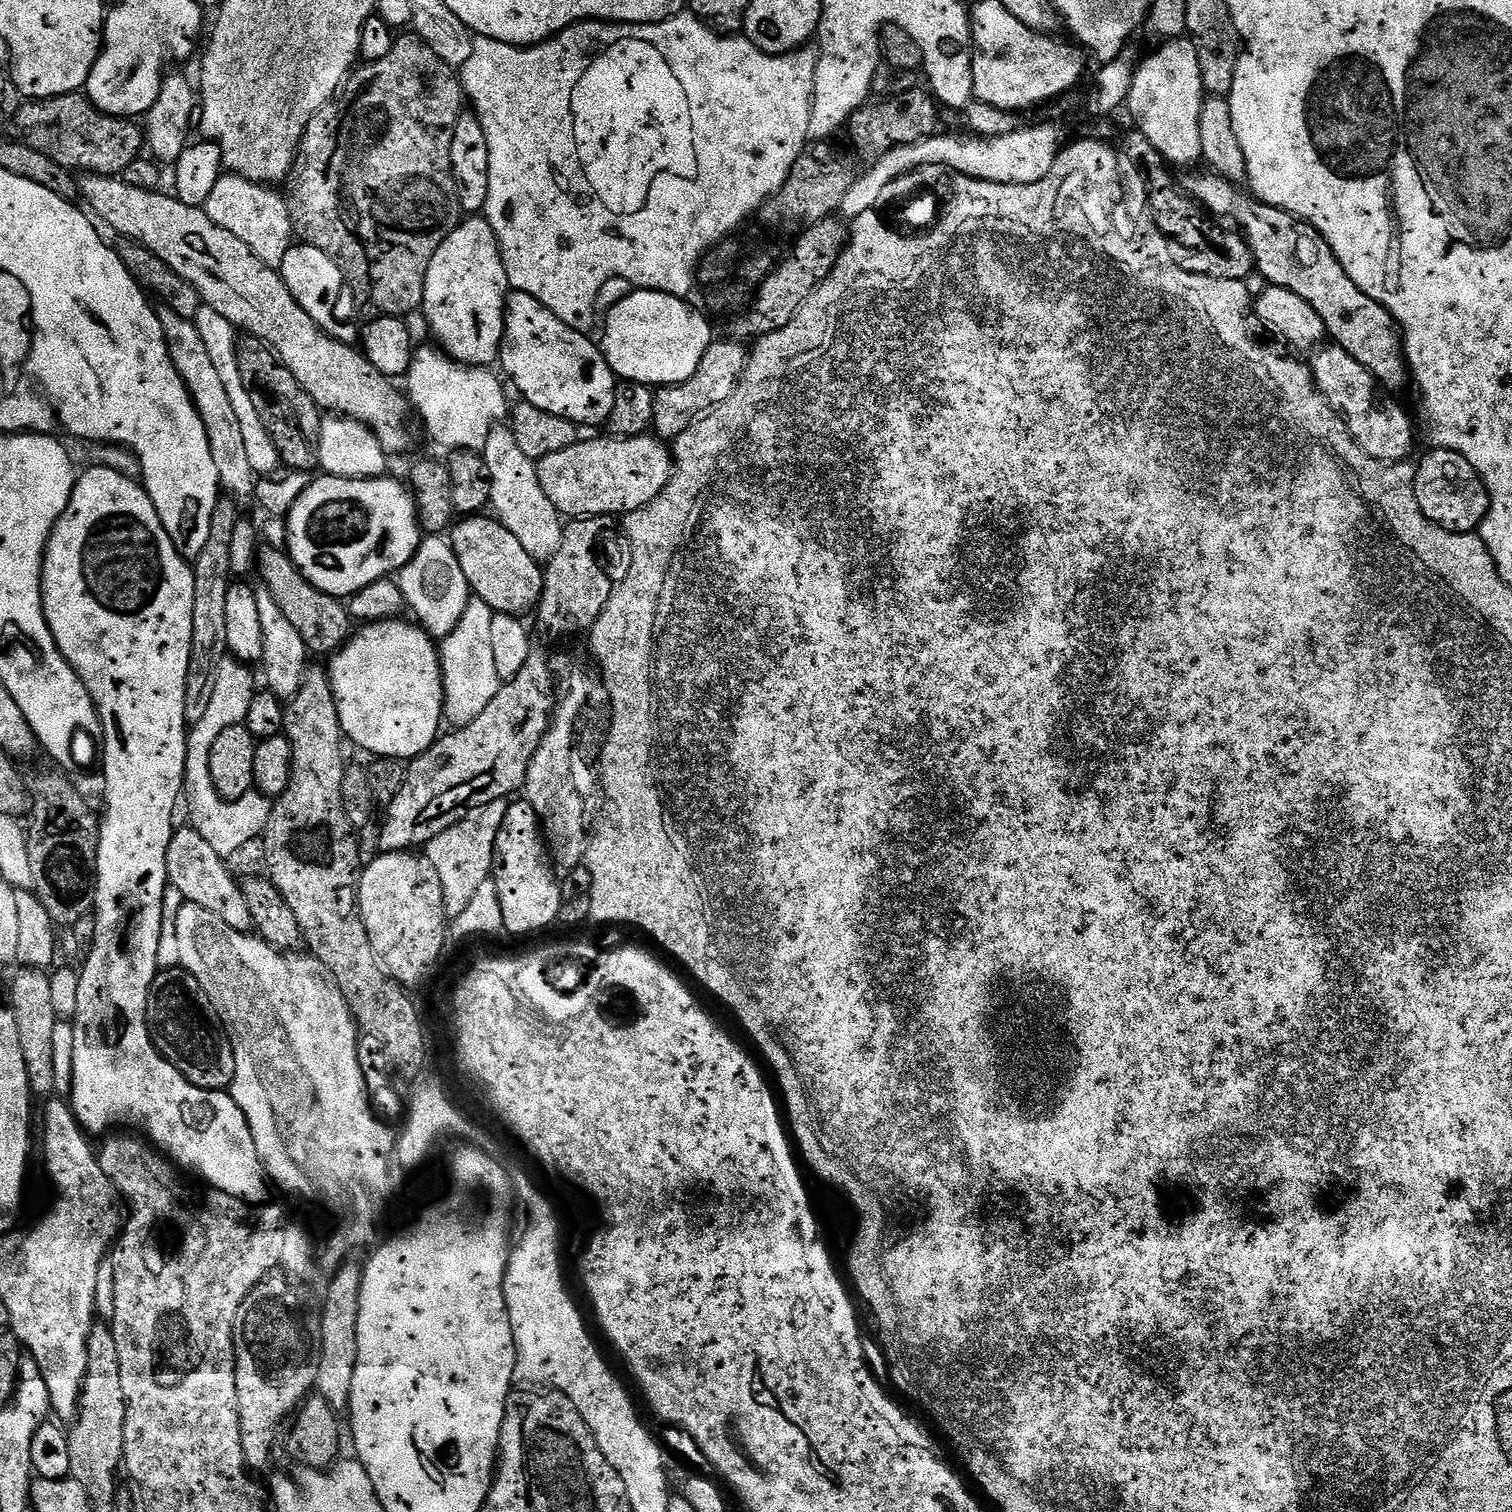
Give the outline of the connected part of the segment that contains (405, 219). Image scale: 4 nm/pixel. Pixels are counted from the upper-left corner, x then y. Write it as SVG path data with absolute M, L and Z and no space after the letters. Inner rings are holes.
M408 34L395 37L392 49L386 57L365 63L362 66L364 68L357 67L343 85L342 95L329 100L325 108L314 114L310 126L306 126L306 134L300 143L300 153L296 155L292 172L286 181L288 187L286 199L293 233L303 243L322 250L322 254L326 254L335 264L339 264L349 293L352 291L358 299L365 300L372 308L377 308L375 311L381 316L401 318L406 317L411 311L422 308L426 290L426 270L430 270L430 262L434 259L434 254L438 254L438 246L442 246L442 242L450 238L450 234L460 225L462 219L458 190L450 162L450 142L454 142L454 126L466 104L464 85L457 69L442 62L442 58L438 58L438 54L434 54L434 50L430 50L430 46L426 46L426 42L419 36L404 35Z

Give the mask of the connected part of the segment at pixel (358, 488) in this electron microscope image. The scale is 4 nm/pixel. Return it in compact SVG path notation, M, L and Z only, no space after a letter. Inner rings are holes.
M320 474L320 477L313 479L309 487L297 498L291 510L286 515L288 540L286 551L292 557L294 563L298 566L298 570L302 570L302 574L311 582L318 590L322 590L326 594L337 598L347 598L353 596L358 590L362 590L366 586L370 586L370 582L378 582L385 578L391 577L393 574L399 573L400 569L405 568L414 558L414 554L418 550L422 539L422 529L420 521L416 514L416 500L412 497L411 491L403 483L400 484L396 480L391 480L391 475L374 476L370 480L351 480L350 478L338 478L337 476L329 476Z

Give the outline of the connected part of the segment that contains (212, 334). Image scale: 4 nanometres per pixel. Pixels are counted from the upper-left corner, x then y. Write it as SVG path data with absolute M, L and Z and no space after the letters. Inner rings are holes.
M202 304L196 315L196 328L202 334L202 340L206 342L206 350L210 353L210 358L217 367L217 373L225 386L226 394L229 395L230 402L233 403L233 411L236 412L238 422L241 424L242 439L245 440L246 454L250 466L253 467L258 476L268 476L276 468L279 469L280 455L273 438L270 436L266 426L262 423L262 418L255 409L254 402L251 401L249 388L243 385L242 374L239 373L237 346L240 338L238 330L229 322L228 318L223 318L222 314L214 310L213 307Z

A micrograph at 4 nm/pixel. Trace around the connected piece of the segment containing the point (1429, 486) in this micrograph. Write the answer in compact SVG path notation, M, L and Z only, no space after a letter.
M1432 448L1421 458L1416 470L1416 497L1418 506L1432 524L1451 532L1476 532L1486 518L1490 498L1482 478L1458 454L1449 448Z

